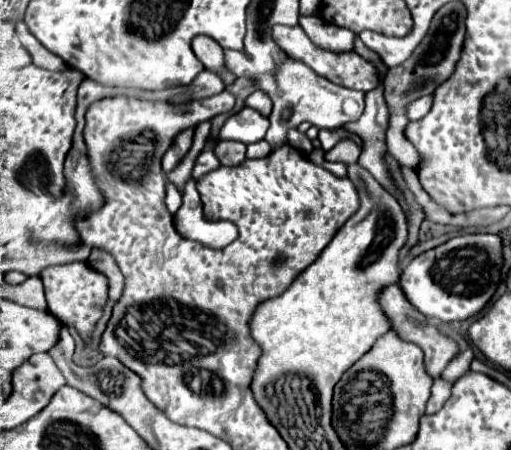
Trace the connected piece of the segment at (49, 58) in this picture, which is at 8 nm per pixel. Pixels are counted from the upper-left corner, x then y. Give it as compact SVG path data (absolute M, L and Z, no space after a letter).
M24 21L16 23L16 35L20 39L20 43L28 49L28 53L32 55L32 63L42 67L42 69L50 69L50 71L62 71L68 69L68 65L54 53L50 53L26 27Z

